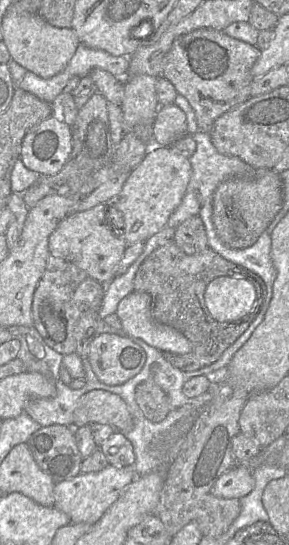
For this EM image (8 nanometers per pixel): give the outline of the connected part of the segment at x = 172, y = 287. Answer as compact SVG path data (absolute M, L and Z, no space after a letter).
M174 241L162 245L155 249L139 266L133 280L133 291L148 293L152 298L152 317L160 324L168 325L181 332L192 344L192 349L186 354L175 354L162 351L164 358L174 367L181 371L195 371L202 367L212 364L222 353L240 337L252 322L251 311L242 319L233 322L216 321L209 313L204 300L204 292L207 285L215 278L229 276L245 279L251 282L255 288L255 281L260 282L259 276L250 271L235 265L221 257L218 253L207 248L202 252L188 255L184 253Z

